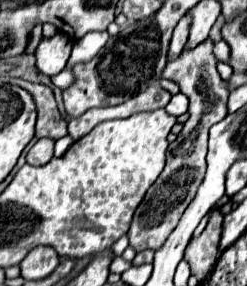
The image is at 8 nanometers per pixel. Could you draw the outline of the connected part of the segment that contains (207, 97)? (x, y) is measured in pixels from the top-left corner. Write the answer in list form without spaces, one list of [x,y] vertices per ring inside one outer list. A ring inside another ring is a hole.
[[[206,39],[204,43],[200,43],[192,51],[184,51],[178,59],[170,61],[164,67],[162,77],[174,81],[180,87],[180,93],[184,93],[188,97],[190,119],[184,123],[184,129],[180,131],[176,141],[172,141],[168,145],[166,167],[160,173],[160,177],[156,179],[150,193],[146,195],[146,199],[140,203],[140,207],[134,213],[128,237],[130,237],[130,245],[136,251],[160,249],[164,245],[164,241],[168,239],[168,235],[174,231],[176,223],[180,221],[180,215],[184,213],[188,203],[194,199],[196,189],[204,179],[208,129],[214,123],[220,123],[220,119],[224,119],[228,115],[226,103],[228,103],[230,89],[228,89],[226,81],[222,81],[216,71],[216,57],[212,55],[212,41],[210,39]]]

